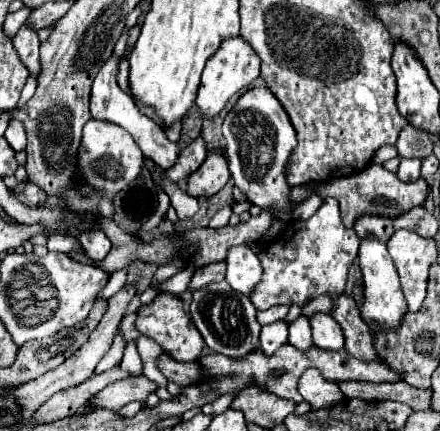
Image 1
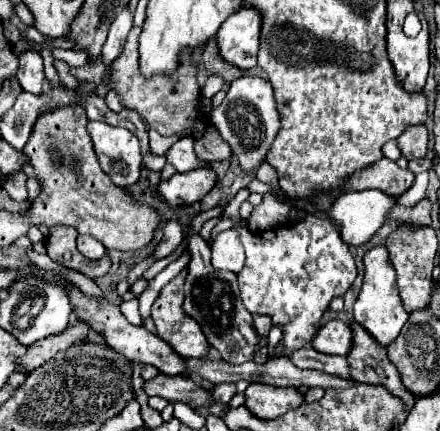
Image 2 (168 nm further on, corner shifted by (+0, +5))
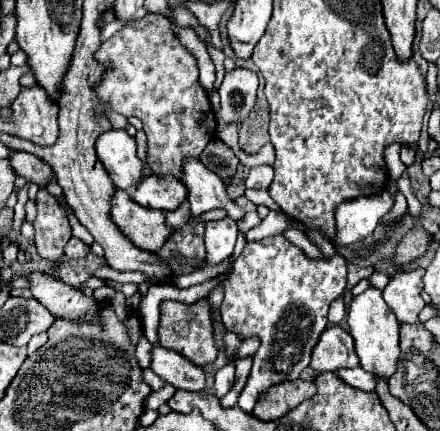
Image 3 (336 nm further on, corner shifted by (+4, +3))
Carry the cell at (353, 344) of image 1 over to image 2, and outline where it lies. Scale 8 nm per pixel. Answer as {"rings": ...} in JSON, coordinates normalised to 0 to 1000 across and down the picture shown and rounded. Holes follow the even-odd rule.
{"rings":[[[798,747],[793,756],[802,766],[802,798],[789,821],[798,877],[811,886],[830,886],[830,891],[875,896],[889,914],[920,928],[925,951],[930,951],[934,937],[943,937],[943,919],[934,919],[925,900],[916,900],[907,882],[907,863],[884,840],[875,807],[861,803],[820,752]]]}

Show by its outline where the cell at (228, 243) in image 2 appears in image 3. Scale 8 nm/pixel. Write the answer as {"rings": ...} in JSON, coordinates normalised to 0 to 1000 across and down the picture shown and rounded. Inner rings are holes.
{"rings":[[[525,506],[484,510],[466,520],[466,575],[470,613],[498,613],[530,589],[543,529]]]}

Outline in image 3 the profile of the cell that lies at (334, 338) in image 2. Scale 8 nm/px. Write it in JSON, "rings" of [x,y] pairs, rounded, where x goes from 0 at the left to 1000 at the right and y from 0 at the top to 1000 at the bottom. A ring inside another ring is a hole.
{"rings":[[[748,756],[725,784],[725,803],[716,803],[707,826],[707,854],[716,863],[766,863],[775,854],[816,849],[816,831],[802,812],[798,775],[775,756]]]}

